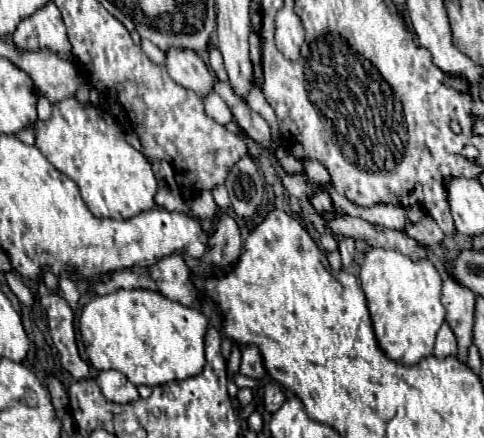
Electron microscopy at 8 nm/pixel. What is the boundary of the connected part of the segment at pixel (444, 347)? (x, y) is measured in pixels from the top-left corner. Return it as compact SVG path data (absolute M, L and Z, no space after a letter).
M445 322L441 326L441 330L437 332L437 340L435 340L435 356L437 358L445 358L449 354L457 354L457 340L453 330L449 328L449 324Z

